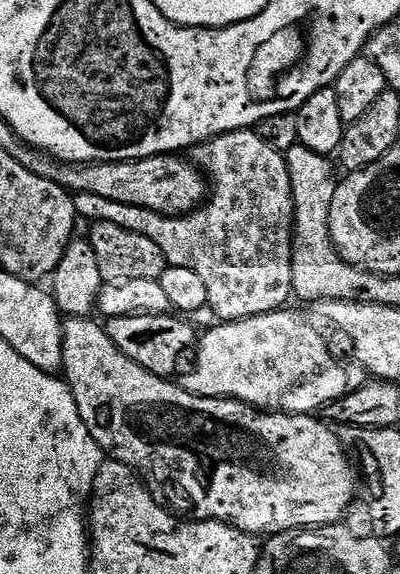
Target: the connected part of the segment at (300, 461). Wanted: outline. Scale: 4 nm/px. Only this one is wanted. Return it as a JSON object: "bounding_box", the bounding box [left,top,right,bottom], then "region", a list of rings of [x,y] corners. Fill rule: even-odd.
{"bounding_box":[61,316,354,535],"region":[[[89,316],[70,317],[62,326],[62,338],[64,347],[62,348],[61,372],[64,374],[66,384],[70,386],[76,407],[80,411],[80,417],[84,419],[92,439],[96,439],[103,454],[109,455],[113,460],[122,461],[131,469],[138,471],[142,466],[142,461],[150,465],[150,453],[154,453],[154,465],[166,465],[166,477],[178,477],[178,465],[182,465],[182,477],[186,477],[190,485],[198,485],[202,493],[218,493],[218,497],[222,497],[222,509],[214,509],[214,513],[218,513],[218,521],[230,522],[231,525],[247,533],[271,535],[290,530],[302,531],[306,529],[302,521],[316,521],[320,526],[325,526],[341,522],[346,517],[344,516],[346,508],[354,501],[354,469],[350,466],[349,459],[346,458],[347,446],[325,420],[305,413],[263,411],[252,405],[245,405],[242,401],[233,401],[230,397],[201,397],[195,393],[189,393],[181,384],[173,385],[175,383],[173,380],[152,375],[144,367],[132,363],[132,359],[128,359],[128,355],[124,355],[124,351],[120,351],[116,343],[112,343],[105,328],[101,324],[97,325]]]}

